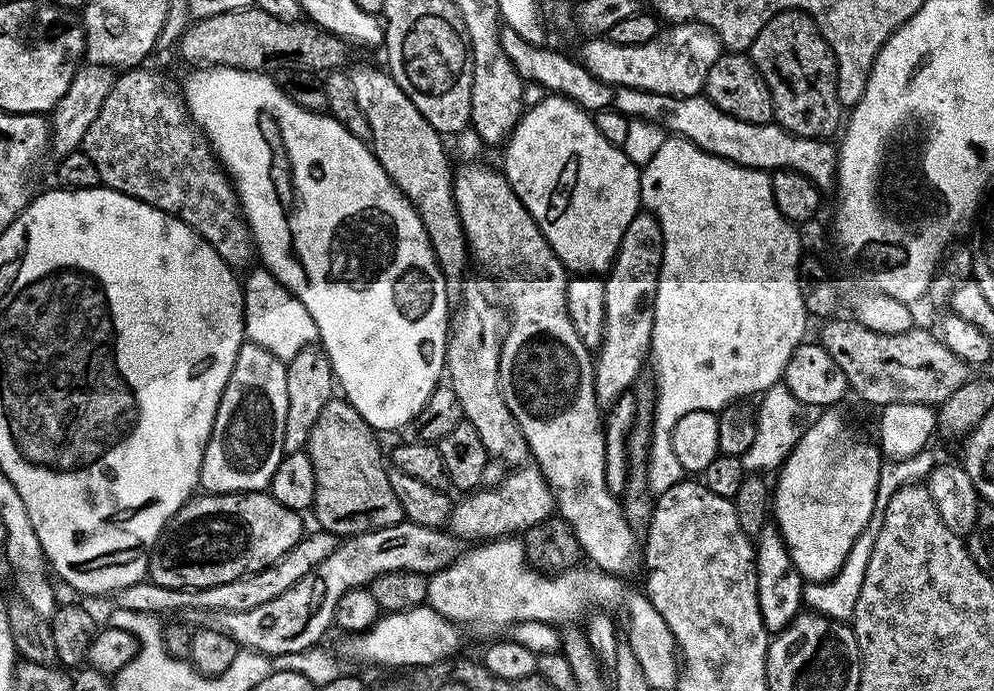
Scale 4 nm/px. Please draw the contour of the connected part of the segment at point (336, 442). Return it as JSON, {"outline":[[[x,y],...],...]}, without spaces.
{"outline":[[[334,398],[318,414],[314,430],[306,445],[308,457],[314,462],[316,479],[316,502],[314,513],[321,529],[332,532],[337,538],[357,536],[386,526],[394,526],[406,517],[402,502],[390,486],[386,460],[380,457],[376,445],[377,433],[343,398]]]}

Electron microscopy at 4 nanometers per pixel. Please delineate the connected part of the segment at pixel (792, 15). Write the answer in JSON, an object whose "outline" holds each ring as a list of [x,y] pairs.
{"outline":[[[795,8],[770,18],[770,22],[758,30],[750,55],[772,95],[775,123],[802,138],[822,140],[837,135],[842,124],[842,109],[838,102],[836,59],[810,14]]]}

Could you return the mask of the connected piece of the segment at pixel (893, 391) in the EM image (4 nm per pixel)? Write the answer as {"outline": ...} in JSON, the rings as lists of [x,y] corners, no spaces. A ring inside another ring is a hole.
{"outline":[[[833,318],[823,325],[824,328],[818,336],[818,343],[823,346],[830,358],[838,362],[842,372],[846,374],[849,389],[853,393],[857,392],[868,404],[883,406],[885,404],[897,404],[898,402],[914,402],[915,404],[930,404],[939,406],[958,390],[970,378],[970,366],[962,362],[956,354],[946,350],[946,346],[936,335],[935,331],[928,332],[920,326],[914,326],[906,334],[878,334],[874,330],[866,330],[859,320],[849,318],[849,320],[840,320]]]}

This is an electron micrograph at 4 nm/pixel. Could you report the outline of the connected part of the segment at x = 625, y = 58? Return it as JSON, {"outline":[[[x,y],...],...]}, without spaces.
{"outline":[[[689,22],[665,27],[642,46],[618,46],[607,38],[589,39],[582,55],[583,64],[607,84],[621,84],[663,96],[699,96],[703,93],[706,74],[722,54],[716,33],[703,24]]]}

